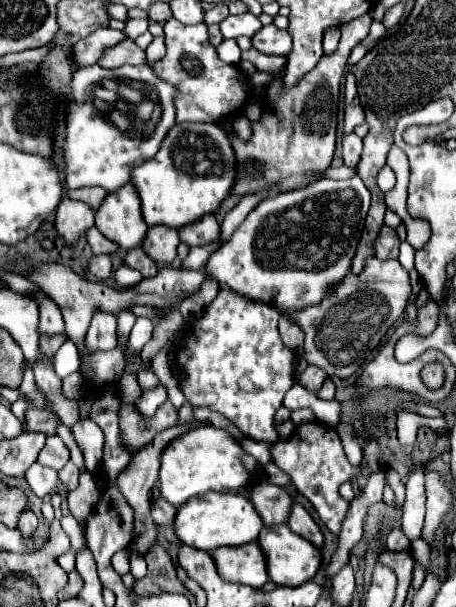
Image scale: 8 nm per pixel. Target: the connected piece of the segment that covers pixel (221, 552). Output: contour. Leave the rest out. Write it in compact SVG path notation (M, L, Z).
M257 542L239 546L239 548L217 548L211 552L215 564L219 564L219 574L225 580L261 588L269 578L265 578L265 554Z

